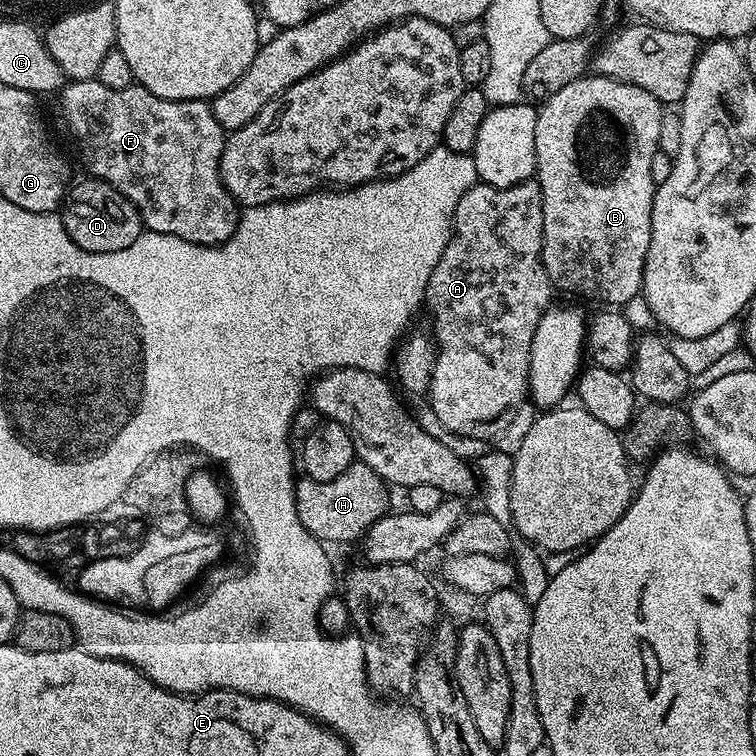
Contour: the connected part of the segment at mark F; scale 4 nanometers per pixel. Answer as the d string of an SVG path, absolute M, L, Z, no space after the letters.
M96 79L73 80L65 83L58 93L58 99L60 99L60 112L64 115L64 124L68 127L69 134L76 139L77 146L80 147L81 162L88 167L87 175L117 188L136 207L141 225L147 231L158 234L174 234L174 238L182 238L186 242L195 244L221 244L223 240L229 240L234 234L238 219L238 205L236 199L226 190L220 177L220 159L224 153L226 133L218 122L218 118L214 118L209 101L167 100L158 98L158 94L150 94L150 90L139 86L133 86L126 90L110 90L110 86L102 86L102 82L98 82Z

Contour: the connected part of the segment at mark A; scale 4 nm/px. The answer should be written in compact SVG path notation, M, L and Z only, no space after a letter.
M535 179L525 180L523 184L515 184L509 188L495 188L489 184L478 182L466 192L458 202L456 213L452 219L452 237L448 240L446 250L434 266L434 274L430 274L430 282L424 291L424 304L426 312L433 316L431 335L438 345L436 361L432 371L432 382L427 393L432 396L430 407L442 422L445 432L457 432L466 438L478 438L479 440L495 441L495 436L500 436L516 420L524 400L529 399L528 394L528 367L530 366L530 348L534 342L535 331L538 330L540 319L544 317L550 305L553 303L552 292L554 285L546 274L546 266L542 262L542 246L544 245L544 231L542 230L542 190Z

